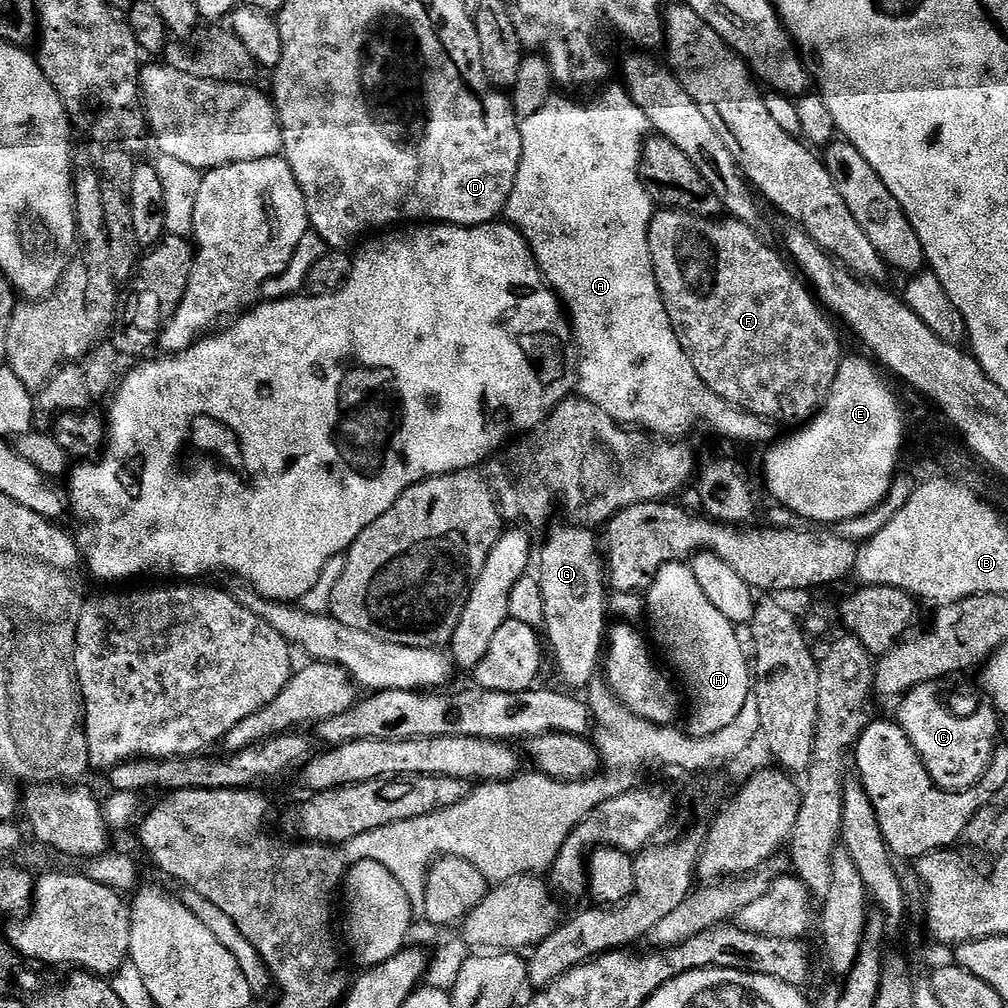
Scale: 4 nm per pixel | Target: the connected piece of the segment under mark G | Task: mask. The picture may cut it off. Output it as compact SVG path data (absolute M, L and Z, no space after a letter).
M564 522L561 528L556 528L544 540L544 545L538 548L538 564L540 572L538 579L541 588L541 598L544 603L543 631L548 631L546 644L552 647L552 656L556 659L556 668L560 676L569 684L569 689L584 690L588 683L597 675L596 667L601 667L602 653L606 648L606 624L604 619L610 616L610 596L604 593L606 588L606 560L602 555L602 544L591 527L573 526Z

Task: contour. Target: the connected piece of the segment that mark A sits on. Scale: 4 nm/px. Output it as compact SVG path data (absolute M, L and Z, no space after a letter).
M605 87L600 100L593 104L579 104L576 100L567 100L564 94L553 95L547 100L540 110L532 116L523 117L520 133L522 134L522 158L518 166L518 178L514 182L514 190L508 199L503 215L507 223L513 228L517 228L526 238L530 250L540 267L540 273L548 282L548 287L560 297L567 315L570 317L570 327L574 337L574 343L578 349L578 392L583 399L594 402L610 418L614 418L618 423L625 426L635 426L640 430L647 430L657 438L684 438L684 435L691 430L695 424L705 424L712 432L717 432L720 436L725 436L728 440L738 440L742 444L764 444L771 446L781 439L782 428L774 420L767 420L758 414L750 414L741 408L734 408L722 398L706 394L706 389L700 383L698 374L682 346L678 342L678 334L668 317L668 311L664 305L664 299L660 293L660 287L656 281L656 271L654 262L650 254L650 242L648 241L648 231L652 225L654 215L654 205L652 202L652 192L649 185L645 184L644 177L640 175L640 165L644 154L644 141L648 139L653 131L652 123L646 118L644 111L628 97L627 91L623 87Z

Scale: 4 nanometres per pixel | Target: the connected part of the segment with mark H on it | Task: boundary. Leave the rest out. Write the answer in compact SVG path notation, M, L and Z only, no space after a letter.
M691 563L667 564L662 566L662 570L658 570L656 579L646 589L646 620L652 623L651 639L654 644L656 639L655 647L664 651L665 658L672 663L673 670L684 683L686 716L688 712L687 734L691 737L717 734L734 722L745 705L748 692L753 691L754 676L750 671L750 660L749 657L748 660L744 657L744 648L736 637L737 625L731 624L726 614L716 609L710 603L710 598L702 594L702 586L698 586L698 578L694 578Z

